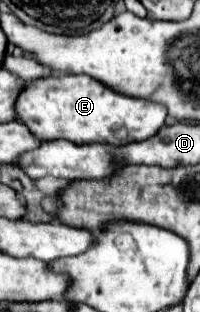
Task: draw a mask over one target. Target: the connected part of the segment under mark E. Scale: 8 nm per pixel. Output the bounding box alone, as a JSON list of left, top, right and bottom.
[17,75,167,145]

